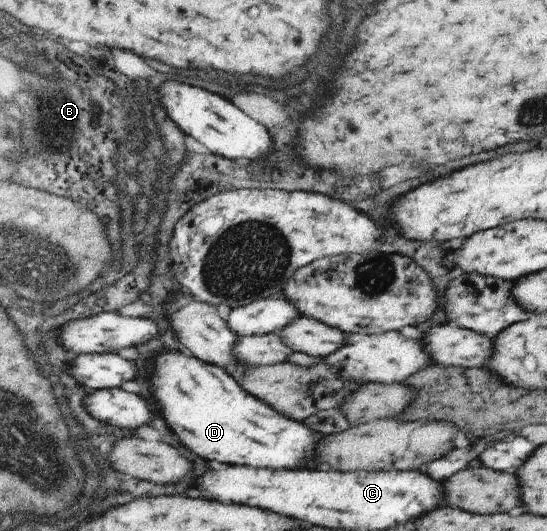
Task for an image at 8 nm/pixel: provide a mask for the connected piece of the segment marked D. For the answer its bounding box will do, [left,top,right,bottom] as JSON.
[151,350,322,468]

